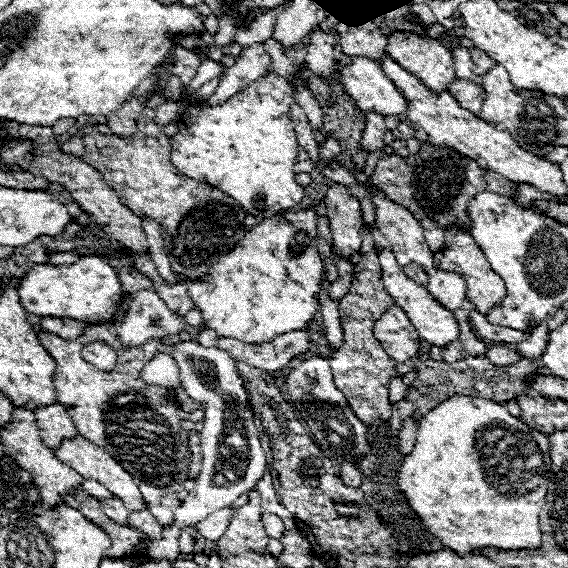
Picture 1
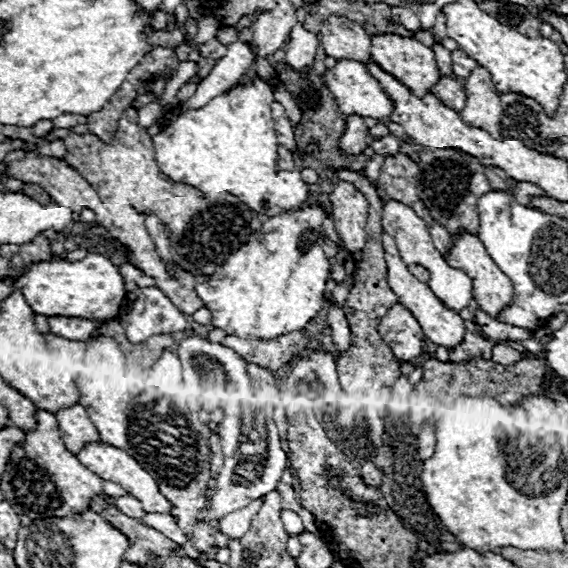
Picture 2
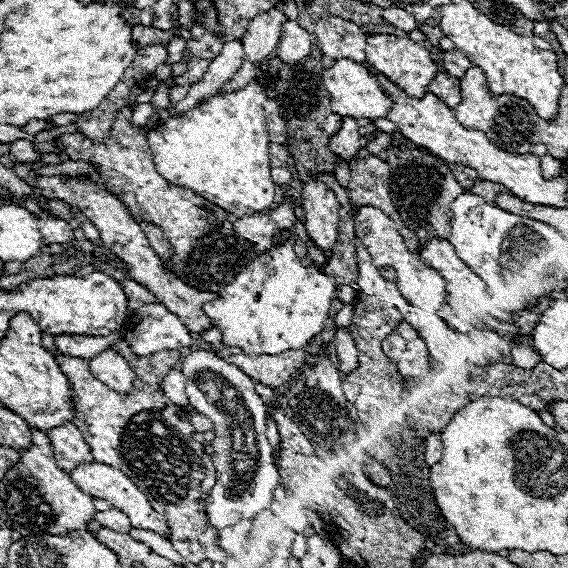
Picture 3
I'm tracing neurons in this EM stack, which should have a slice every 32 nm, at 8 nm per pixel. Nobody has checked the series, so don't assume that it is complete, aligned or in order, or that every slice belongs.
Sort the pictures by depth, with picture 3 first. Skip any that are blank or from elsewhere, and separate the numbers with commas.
3, 2, 1

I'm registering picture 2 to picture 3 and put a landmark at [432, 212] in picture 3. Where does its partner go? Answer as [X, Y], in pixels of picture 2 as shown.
[462, 211]

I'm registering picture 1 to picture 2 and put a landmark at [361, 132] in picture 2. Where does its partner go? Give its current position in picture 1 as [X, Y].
[380, 132]

